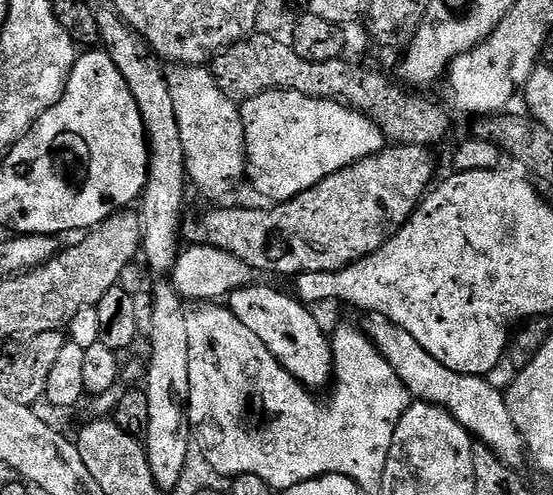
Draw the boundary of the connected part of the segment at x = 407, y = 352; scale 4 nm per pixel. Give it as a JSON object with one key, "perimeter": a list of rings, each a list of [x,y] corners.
{"perimeter":[[[375,315],[367,318],[366,332],[378,347],[378,351],[394,367],[398,379],[408,388],[409,394],[417,401],[428,401],[431,405],[441,405],[447,409],[467,433],[472,434],[479,444],[490,447],[498,459],[502,459],[513,467],[520,467],[526,461],[526,446],[520,438],[518,427],[514,427],[514,419],[510,419],[510,411],[506,407],[506,399],[501,390],[491,385],[491,380],[482,377],[462,375],[458,371],[450,371],[450,367],[442,367],[410,331],[402,331],[394,323],[384,317]]]}

